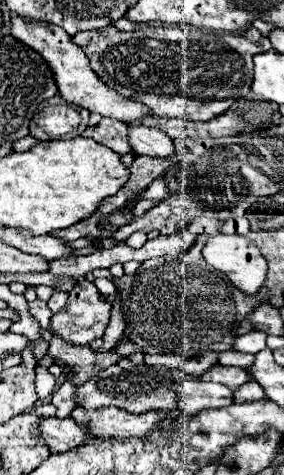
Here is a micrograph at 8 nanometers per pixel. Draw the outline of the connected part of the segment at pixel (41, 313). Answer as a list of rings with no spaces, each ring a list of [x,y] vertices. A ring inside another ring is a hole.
[[[42,300],[28,302],[28,312],[40,322],[40,328],[44,328],[44,330],[50,332],[50,316],[52,316],[52,312],[48,310],[46,302],[42,302]]]

